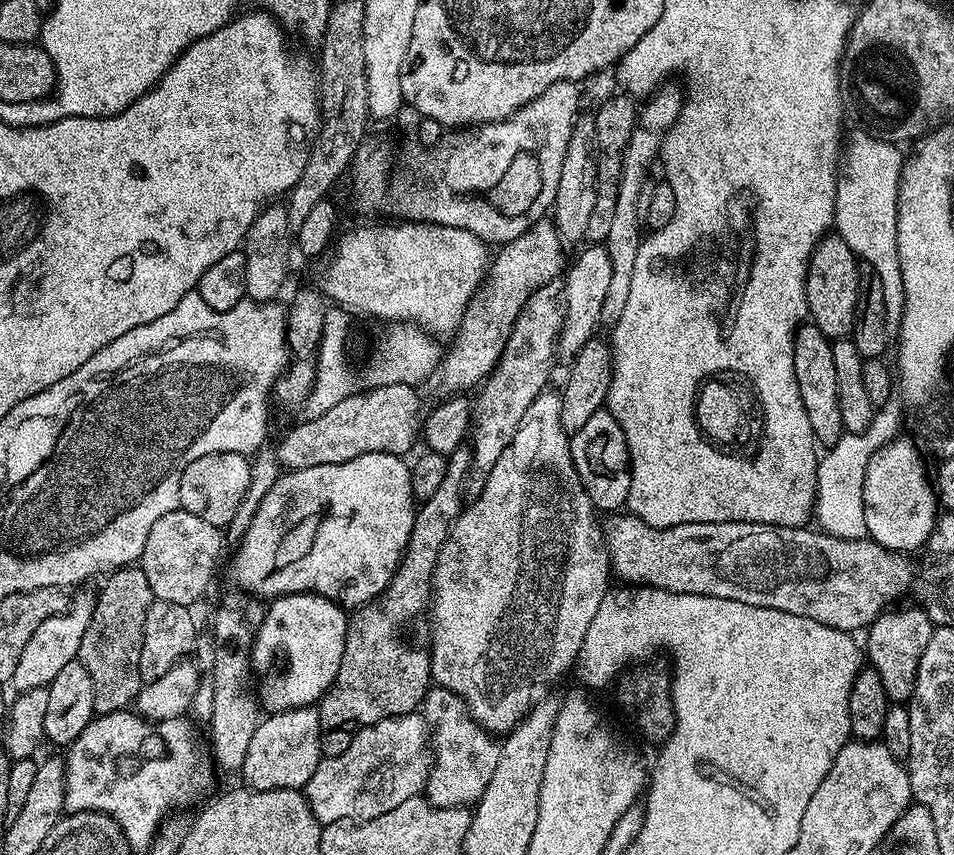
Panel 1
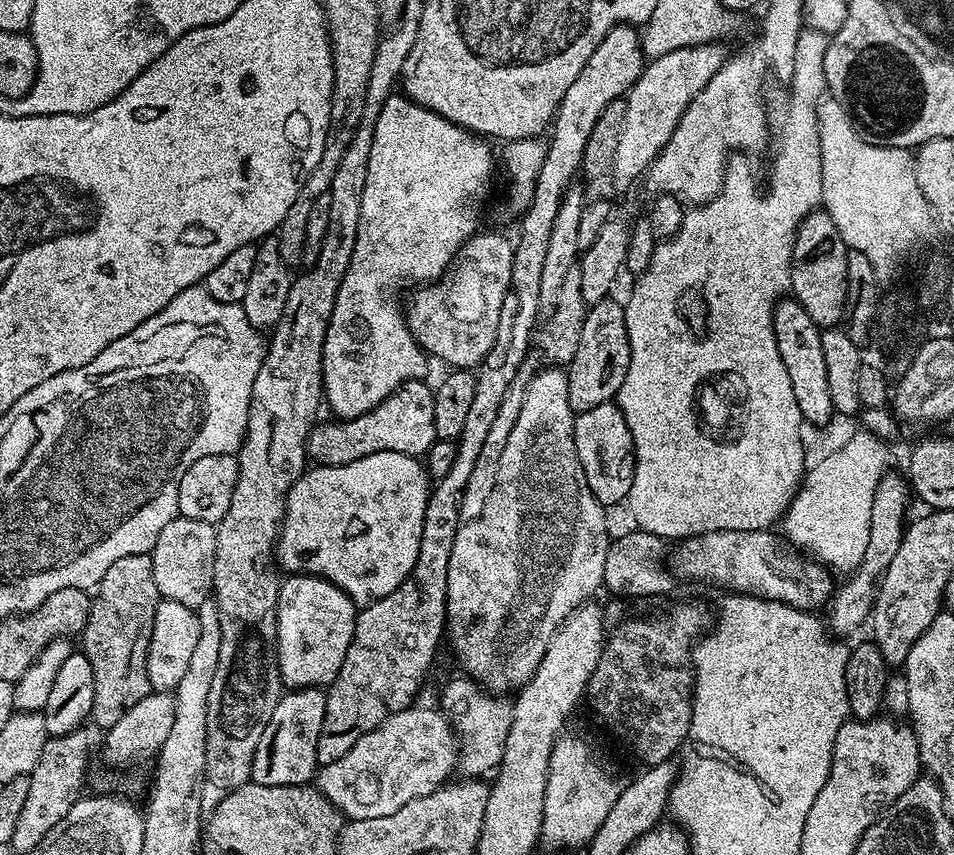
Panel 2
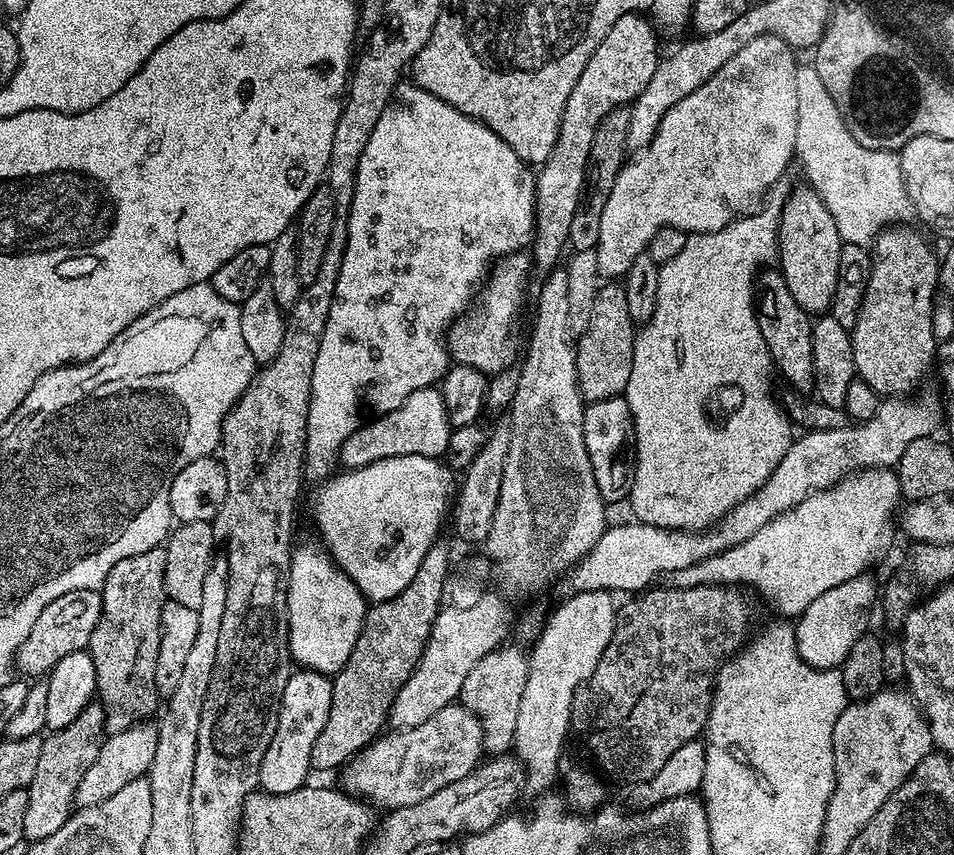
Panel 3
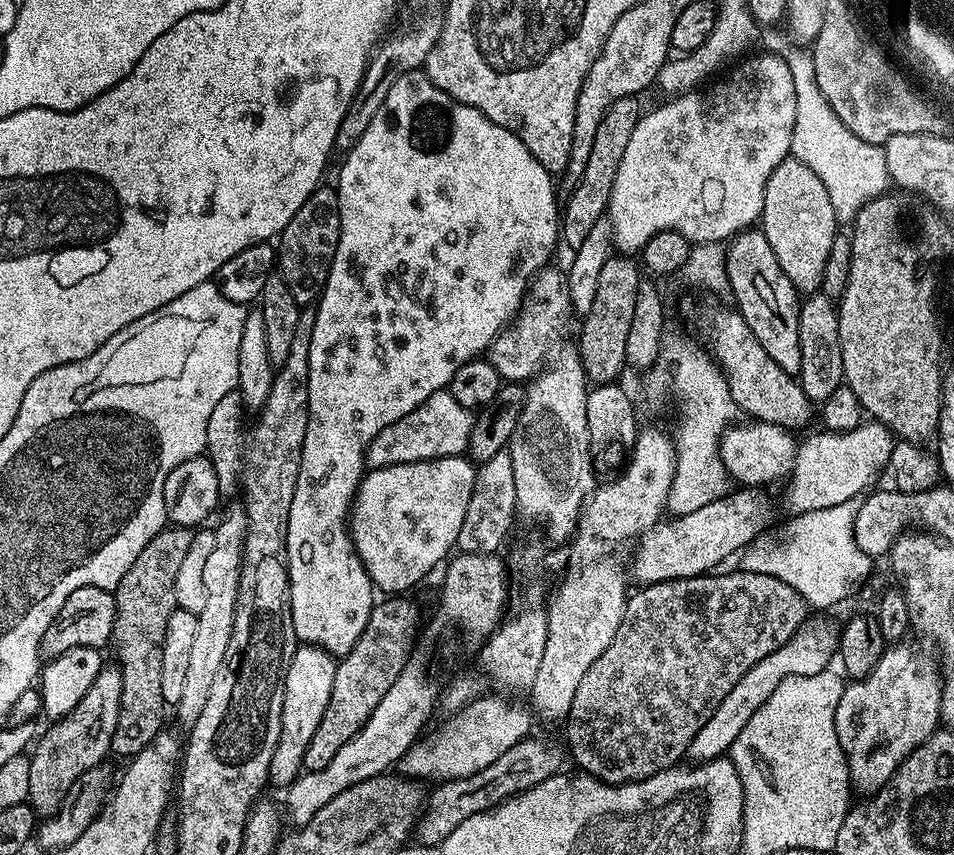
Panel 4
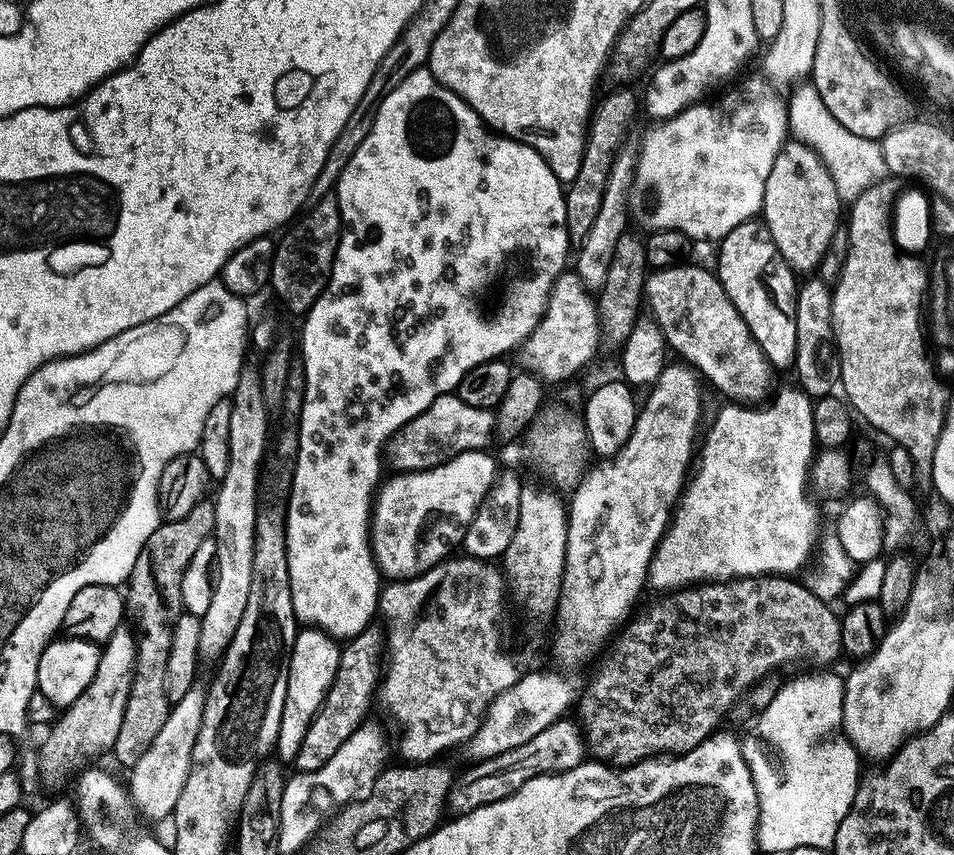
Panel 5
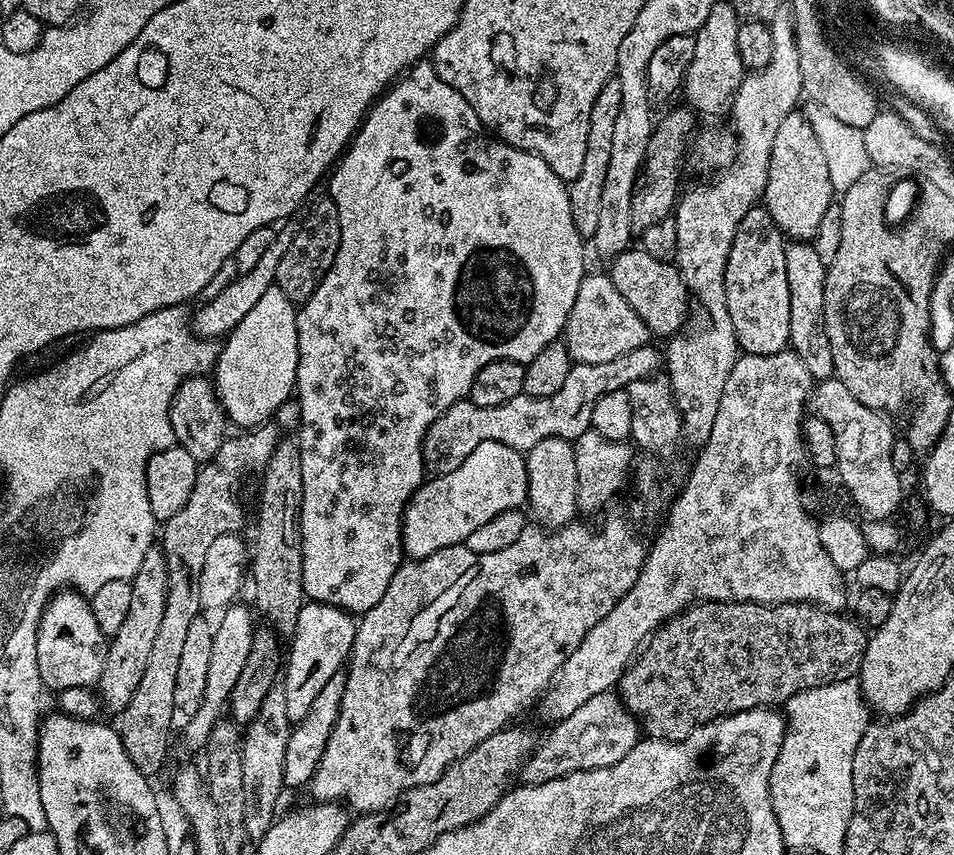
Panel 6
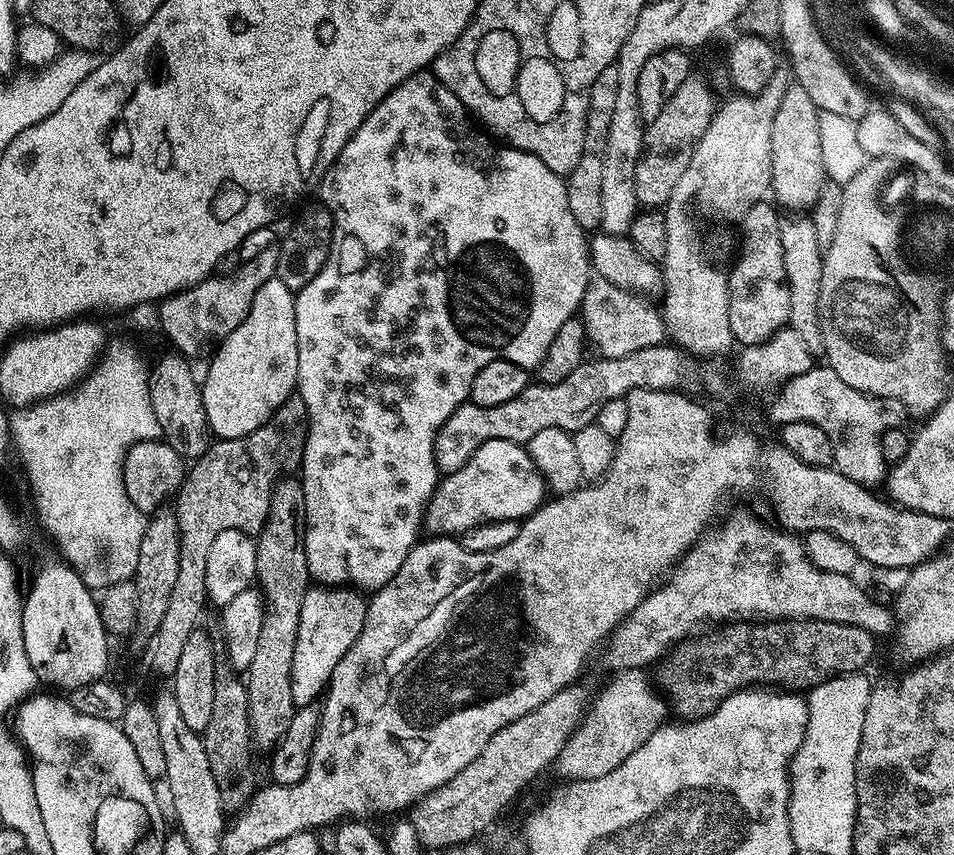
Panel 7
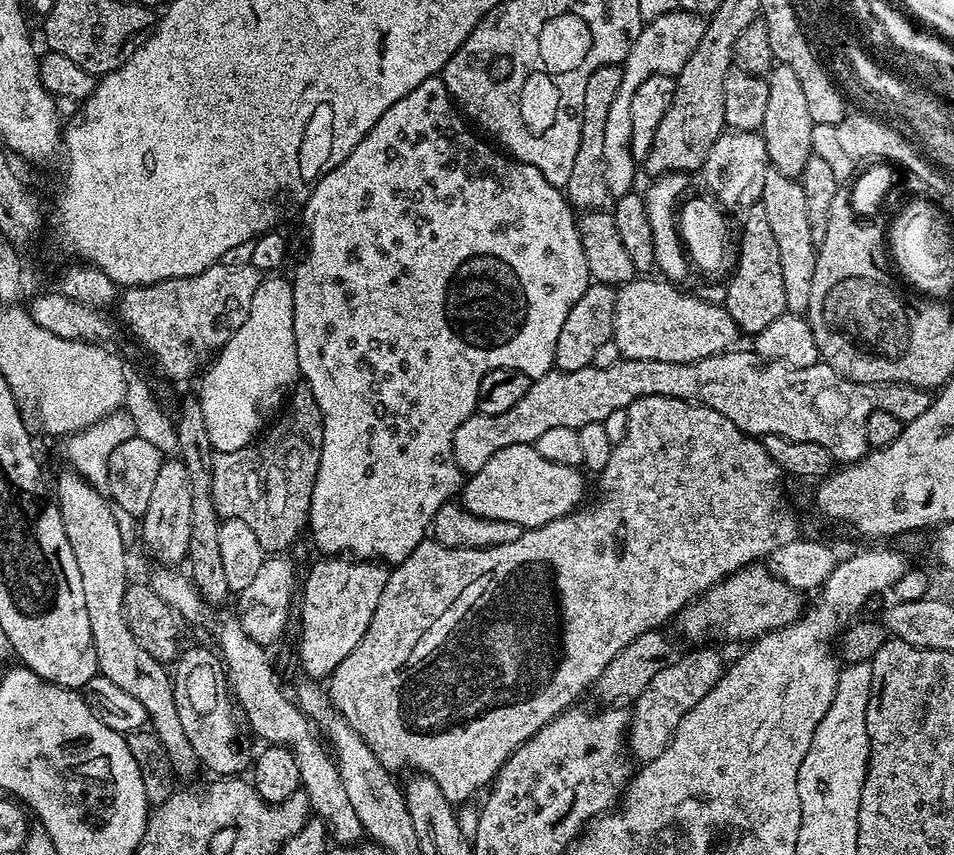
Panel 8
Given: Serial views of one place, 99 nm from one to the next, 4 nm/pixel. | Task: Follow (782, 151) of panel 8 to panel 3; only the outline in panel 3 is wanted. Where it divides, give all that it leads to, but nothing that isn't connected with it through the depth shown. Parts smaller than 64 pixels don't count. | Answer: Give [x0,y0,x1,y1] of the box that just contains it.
[778,187,842,314]

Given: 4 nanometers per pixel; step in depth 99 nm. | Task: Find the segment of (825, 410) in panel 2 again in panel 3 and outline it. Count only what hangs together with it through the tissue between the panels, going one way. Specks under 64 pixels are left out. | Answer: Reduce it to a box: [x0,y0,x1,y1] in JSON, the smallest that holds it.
[758,276,815,394]

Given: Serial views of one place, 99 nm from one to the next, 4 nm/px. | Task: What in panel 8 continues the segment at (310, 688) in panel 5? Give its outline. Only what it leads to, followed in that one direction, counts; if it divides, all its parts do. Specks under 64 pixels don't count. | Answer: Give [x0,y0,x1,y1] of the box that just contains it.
[298,558,389,682]

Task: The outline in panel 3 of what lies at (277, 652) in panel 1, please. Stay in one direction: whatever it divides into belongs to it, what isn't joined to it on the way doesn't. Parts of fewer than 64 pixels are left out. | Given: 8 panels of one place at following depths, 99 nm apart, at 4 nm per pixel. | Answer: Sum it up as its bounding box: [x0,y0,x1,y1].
[288,547,369,674]

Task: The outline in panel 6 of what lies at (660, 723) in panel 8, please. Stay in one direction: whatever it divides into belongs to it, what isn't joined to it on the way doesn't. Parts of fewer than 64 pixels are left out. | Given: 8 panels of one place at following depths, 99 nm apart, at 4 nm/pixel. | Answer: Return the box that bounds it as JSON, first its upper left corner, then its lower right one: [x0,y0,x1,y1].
[548,690,642,776]

